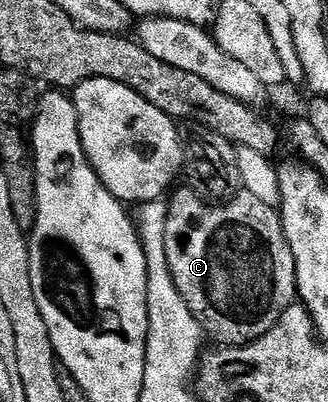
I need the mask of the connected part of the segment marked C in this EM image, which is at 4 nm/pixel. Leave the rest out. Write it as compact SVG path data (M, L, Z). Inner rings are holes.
M186 187L179 188L176 188L174 192L170 194L169 200L167 201L169 223L167 224L167 234L165 235L165 251L169 255L169 271L173 275L173 283L177 283L177 291L181 295L181 299L185 299L189 311L193 311L197 323L201 323L204 334L206 334L210 340L212 337L215 343L223 347L242 347L244 345L250 345L252 341L263 337L265 331L269 331L273 328L281 319L281 315L285 315L285 311L291 305L296 304L297 301L293 251L289 251L289 243L285 239L283 220L279 218L278 212L276 212L272 206L261 203L261 199L256 199L254 195L249 195L245 191L240 191L233 200L226 203L208 203L202 201L192 189Z

